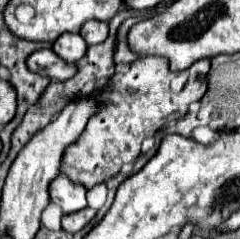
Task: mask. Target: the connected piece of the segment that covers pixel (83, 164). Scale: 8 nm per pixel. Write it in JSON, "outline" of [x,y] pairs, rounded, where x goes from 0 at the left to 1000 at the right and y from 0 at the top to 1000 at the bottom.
{"outline":[[[608,234],[608,243],[575,243],[567,259],[550,259],[542,293],[525,310],[475,310],[450,343],[450,360],[408,393],[417,418],[417,460],[392,494],[375,494],[358,544],[342,552],[342,569],[325,577],[325,594],[308,594],[300,611],[275,619],[275,644],[258,661],[258,720],[300,753],[325,762],[342,778],[358,778],[367,795],[392,787],[417,762],[442,762],[458,736],[492,728],[500,703],[517,686],[550,686],[575,644],[583,644],[583,603],[600,577],[642,569],[658,544],[675,544],[708,502],[742,502],[783,469],[783,444],[800,427],[825,427],[867,368],[858,343],[858,310],[875,293],[875,243],[825,251],[783,285],[783,335],[767,351],[767,368],[750,385],[717,385],[708,343],[725,335],[725,301],[700,285],[700,251],[667,243],[667,234]]]}

